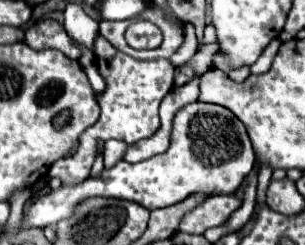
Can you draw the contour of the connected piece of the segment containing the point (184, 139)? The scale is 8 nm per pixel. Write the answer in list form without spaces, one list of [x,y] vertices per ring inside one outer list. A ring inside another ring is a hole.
[[[192,102],[176,112],[172,120],[170,148],[164,154],[156,154],[136,164],[120,160],[112,168],[104,168],[100,176],[88,176],[84,182],[72,186],[62,184],[58,190],[50,190],[28,202],[22,222],[24,228],[52,226],[58,220],[68,218],[68,214],[74,214],[74,206],[92,196],[132,200],[148,210],[156,210],[178,204],[192,194],[202,194],[206,198],[214,194],[232,194],[240,188],[250,170],[252,142],[242,122],[238,122],[238,118],[224,106]]]

